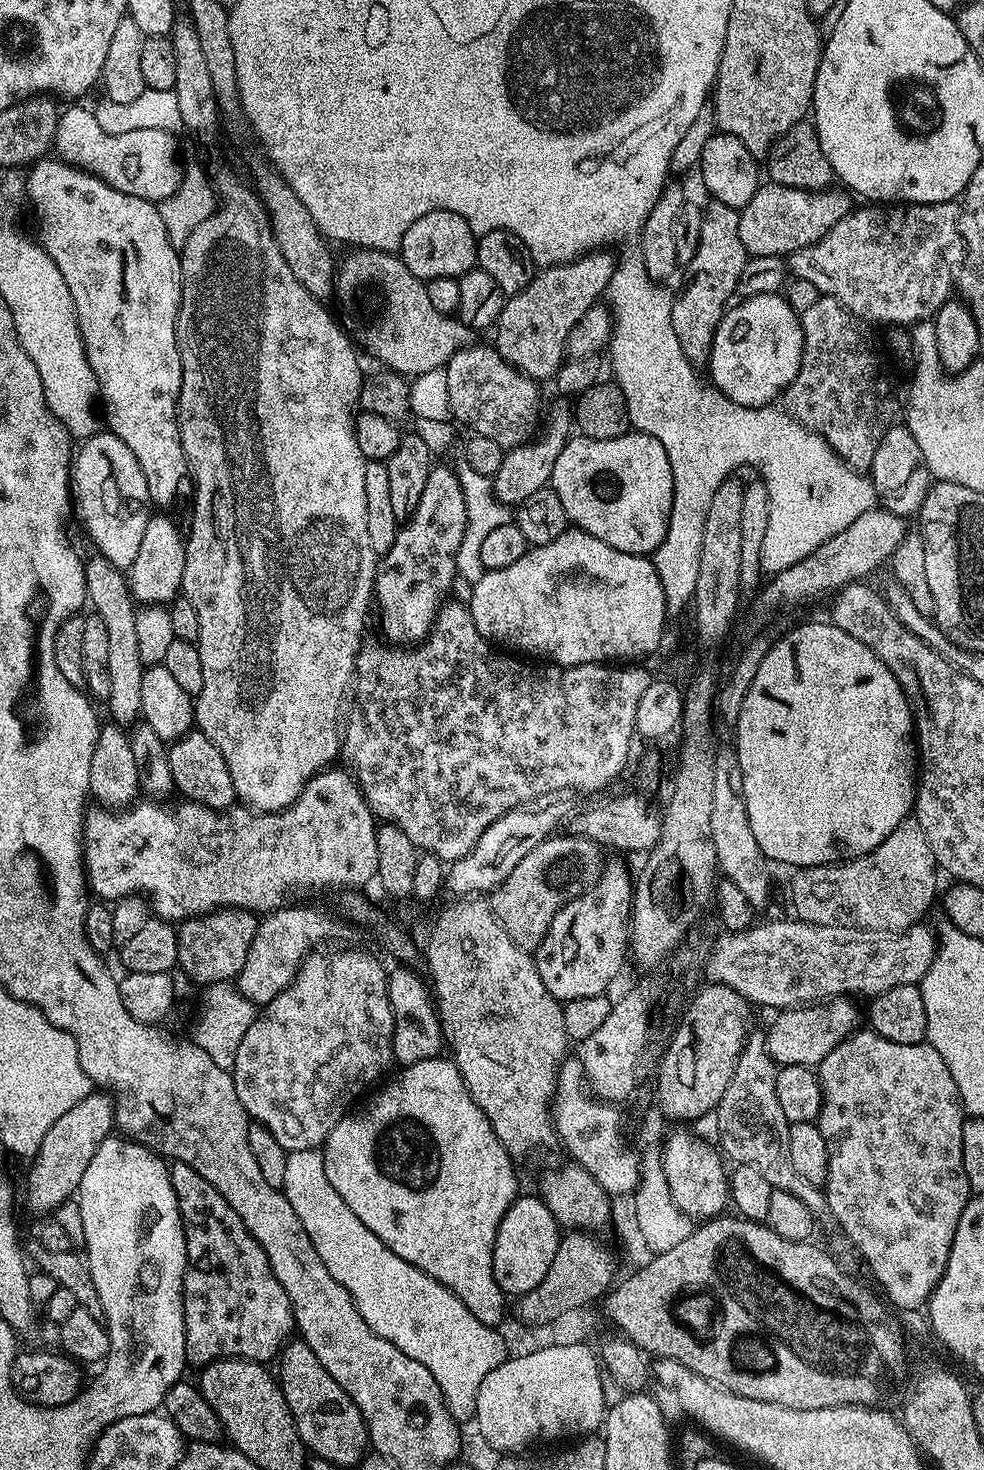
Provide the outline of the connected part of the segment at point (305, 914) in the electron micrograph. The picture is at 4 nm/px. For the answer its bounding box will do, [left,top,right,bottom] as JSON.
[234,907,353,1006]

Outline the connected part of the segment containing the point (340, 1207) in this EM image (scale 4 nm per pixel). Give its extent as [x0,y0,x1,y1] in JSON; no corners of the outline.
[282,1148,510,1422]

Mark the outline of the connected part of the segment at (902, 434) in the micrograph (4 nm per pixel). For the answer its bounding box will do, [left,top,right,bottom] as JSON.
[870,426,934,518]

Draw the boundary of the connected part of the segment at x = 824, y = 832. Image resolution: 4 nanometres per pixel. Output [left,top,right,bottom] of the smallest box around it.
[734,624,918,870]

